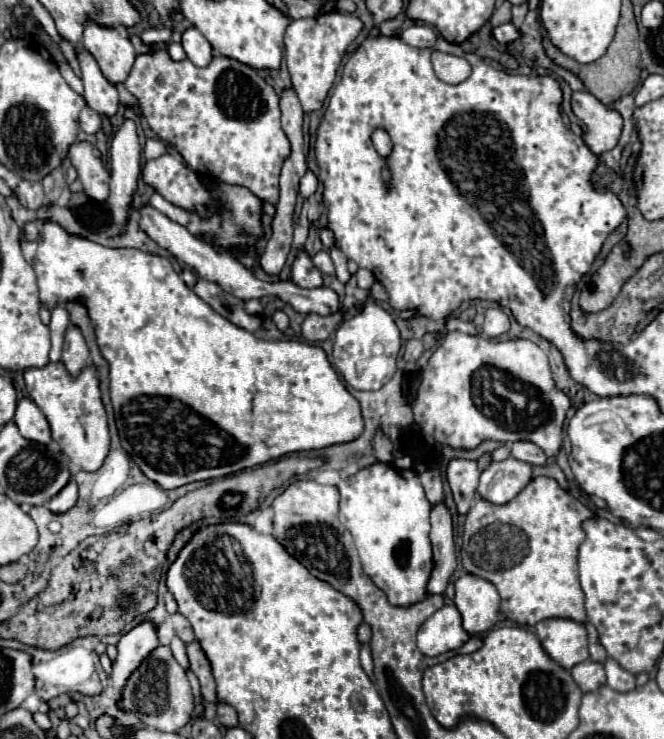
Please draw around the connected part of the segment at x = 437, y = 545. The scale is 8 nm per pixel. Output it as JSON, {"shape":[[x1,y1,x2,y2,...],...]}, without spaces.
{"shape":[[438,504,432,508,430,522,432,522,430,540,432,540,432,550,434,550,434,566,432,566,428,586,426,586,428,596,444,594,448,580,456,568,456,548,454,548,454,540,452,540,452,518,450,518,450,512,446,510,444,504]]}

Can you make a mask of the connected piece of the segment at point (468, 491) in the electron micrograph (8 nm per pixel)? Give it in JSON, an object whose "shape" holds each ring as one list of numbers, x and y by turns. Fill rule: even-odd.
{"shape":[[452,458,446,468,446,478,458,508,458,514,466,514,476,498,476,488,478,488,478,478,480,470,474,460,464,460,464,458]]}

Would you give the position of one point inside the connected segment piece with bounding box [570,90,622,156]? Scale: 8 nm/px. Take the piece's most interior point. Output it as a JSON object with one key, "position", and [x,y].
{"position":[604,124]}

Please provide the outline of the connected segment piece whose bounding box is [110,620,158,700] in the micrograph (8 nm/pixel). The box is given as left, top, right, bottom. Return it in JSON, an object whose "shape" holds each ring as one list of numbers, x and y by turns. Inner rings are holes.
{"shape":[[144,620,130,632,122,634,118,642,118,656,112,662,112,674,110,674,114,680,114,692,118,700,128,676,140,666,140,662,156,646,158,646,158,634,156,634,156,626,150,620]]}

